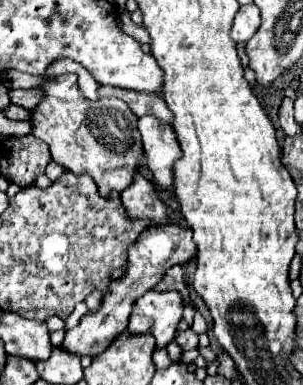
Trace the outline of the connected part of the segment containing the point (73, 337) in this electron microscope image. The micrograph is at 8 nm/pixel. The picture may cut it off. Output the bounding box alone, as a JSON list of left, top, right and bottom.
[61,225,195,357]

